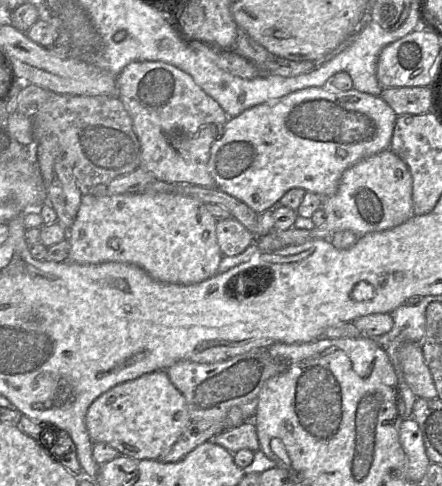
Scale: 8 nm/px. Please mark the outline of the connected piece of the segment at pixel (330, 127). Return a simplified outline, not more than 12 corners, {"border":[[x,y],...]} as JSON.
{"border":[[304,88],[228,117],[217,189],[326,198],[390,147],[380,96]]}

